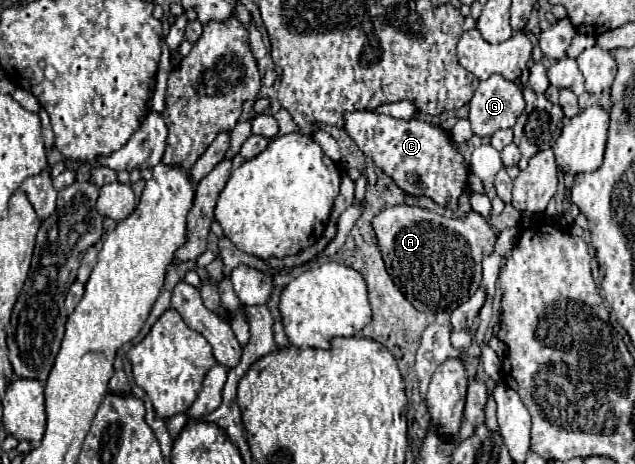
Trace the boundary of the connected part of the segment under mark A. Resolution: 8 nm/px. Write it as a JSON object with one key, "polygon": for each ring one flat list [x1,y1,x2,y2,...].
{"polygon":[[392,206,382,210,372,220,374,232,378,236,380,252,386,262,386,270,394,284,402,290,402,294,410,300,410,304,420,312,436,312,456,310,462,302,466,302,482,282,482,258,486,254,492,254,494,242,498,238,498,232,488,224,486,218,482,218,476,212,470,212,466,218,444,218,434,212,428,212,418,206]]}

